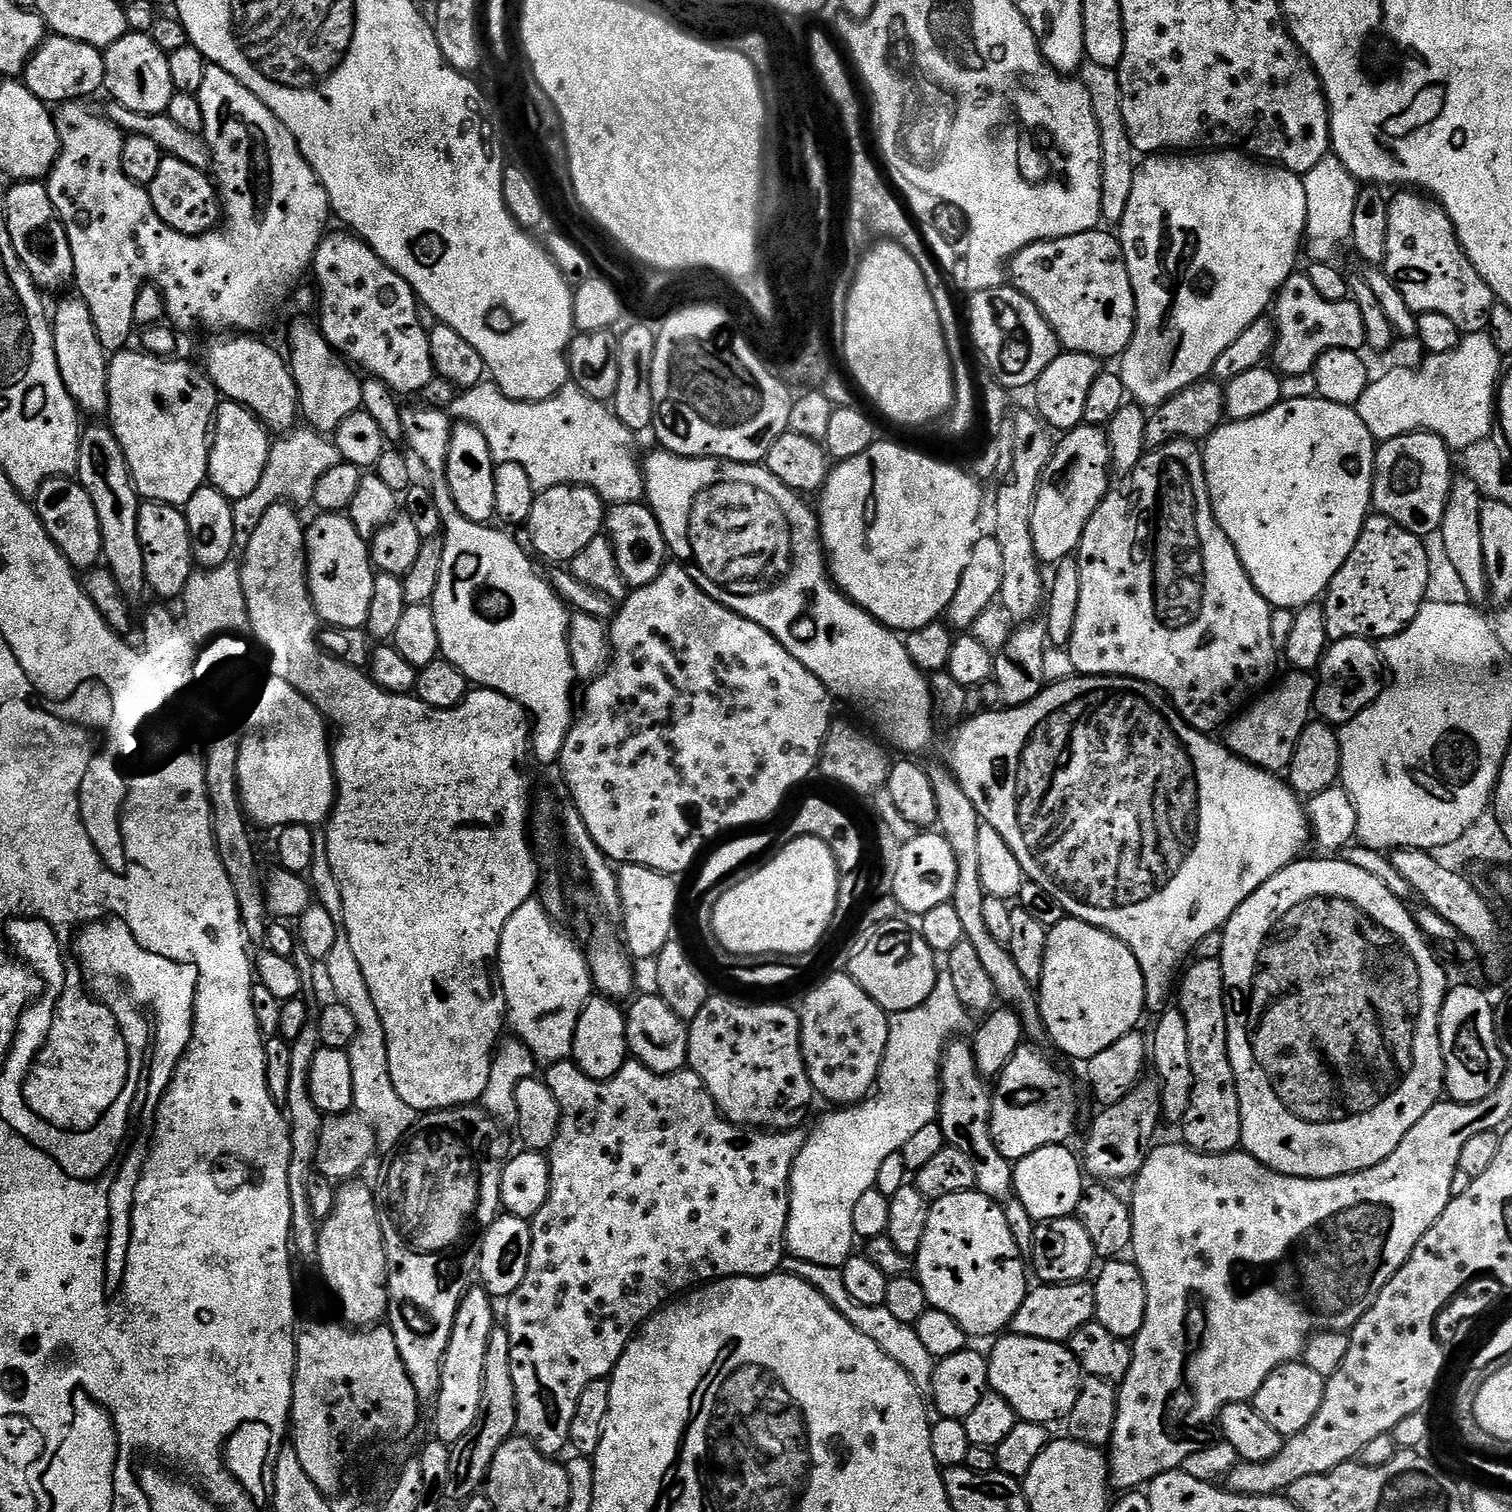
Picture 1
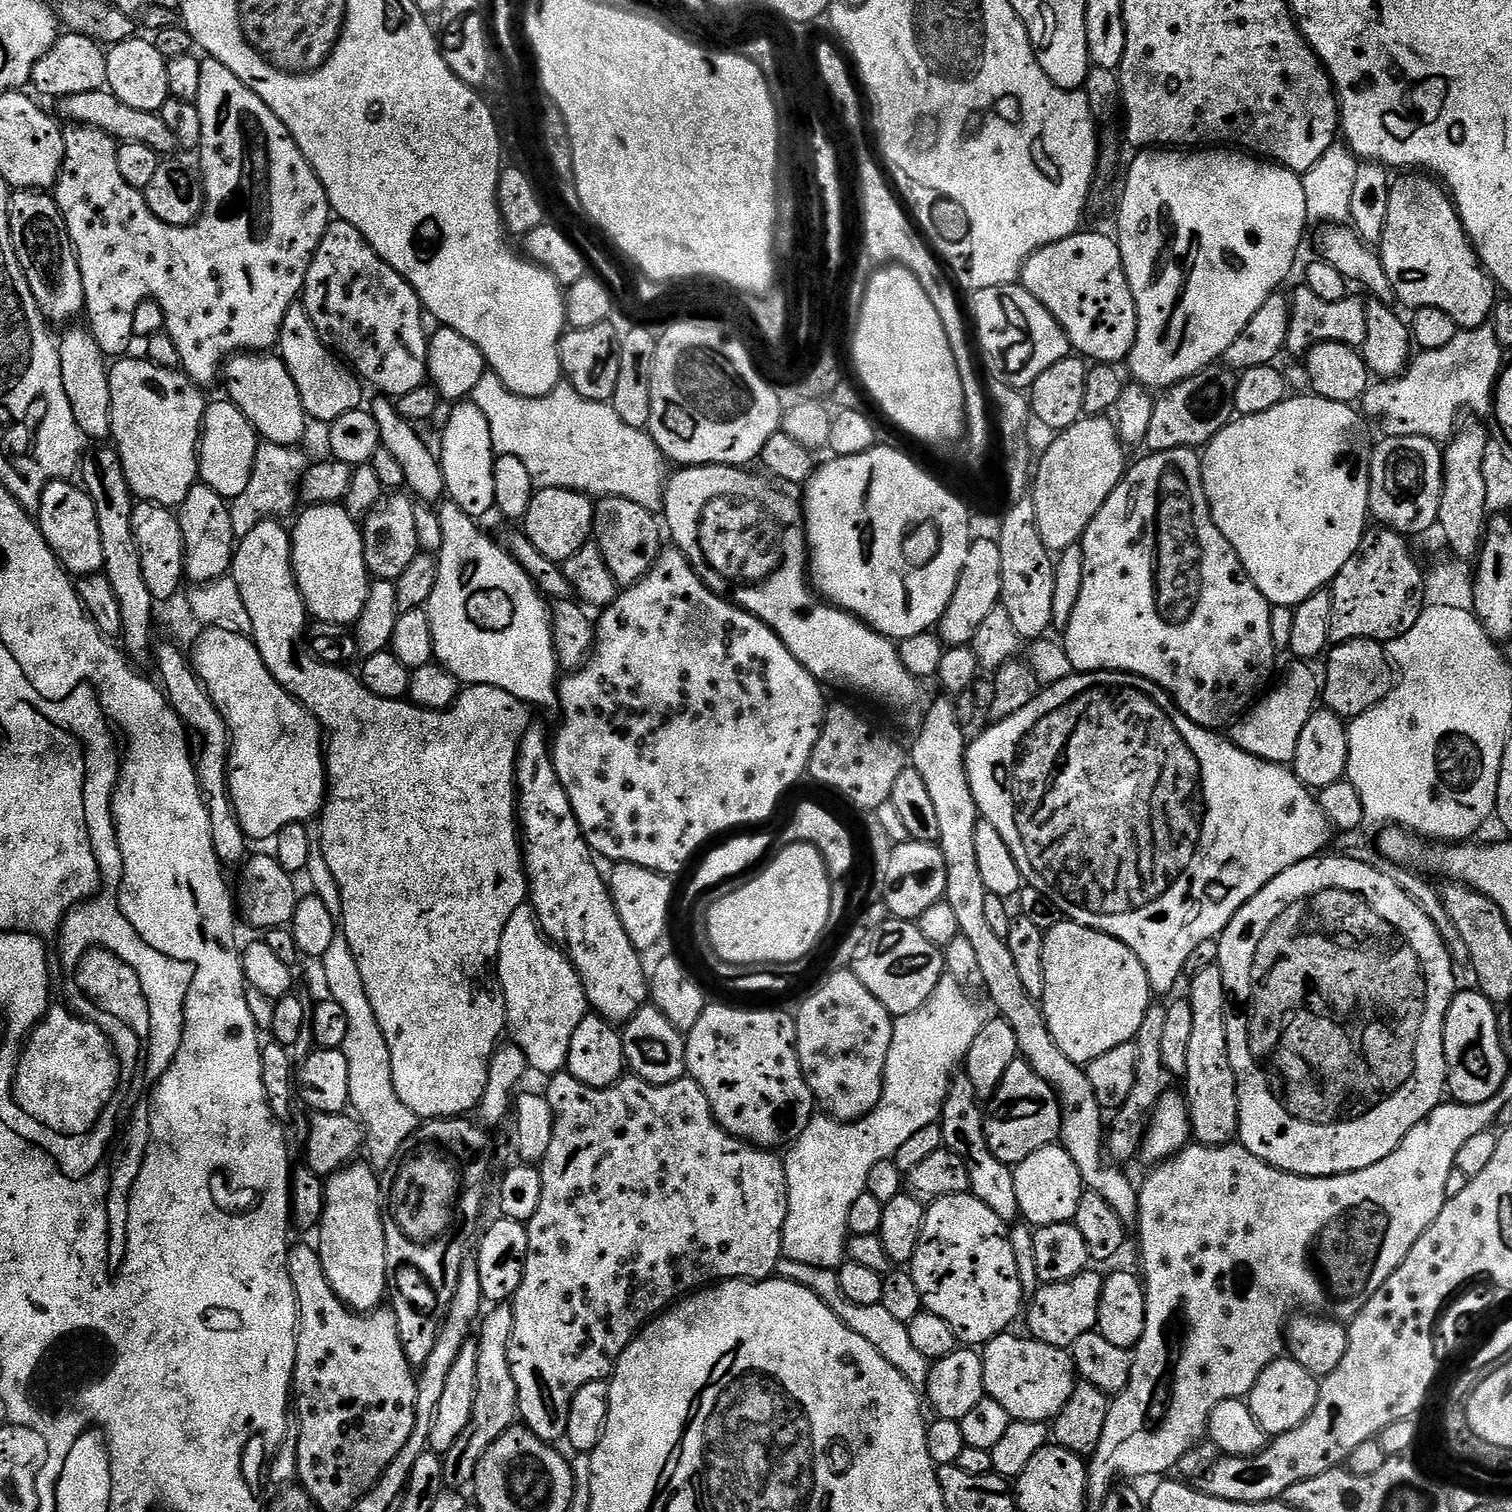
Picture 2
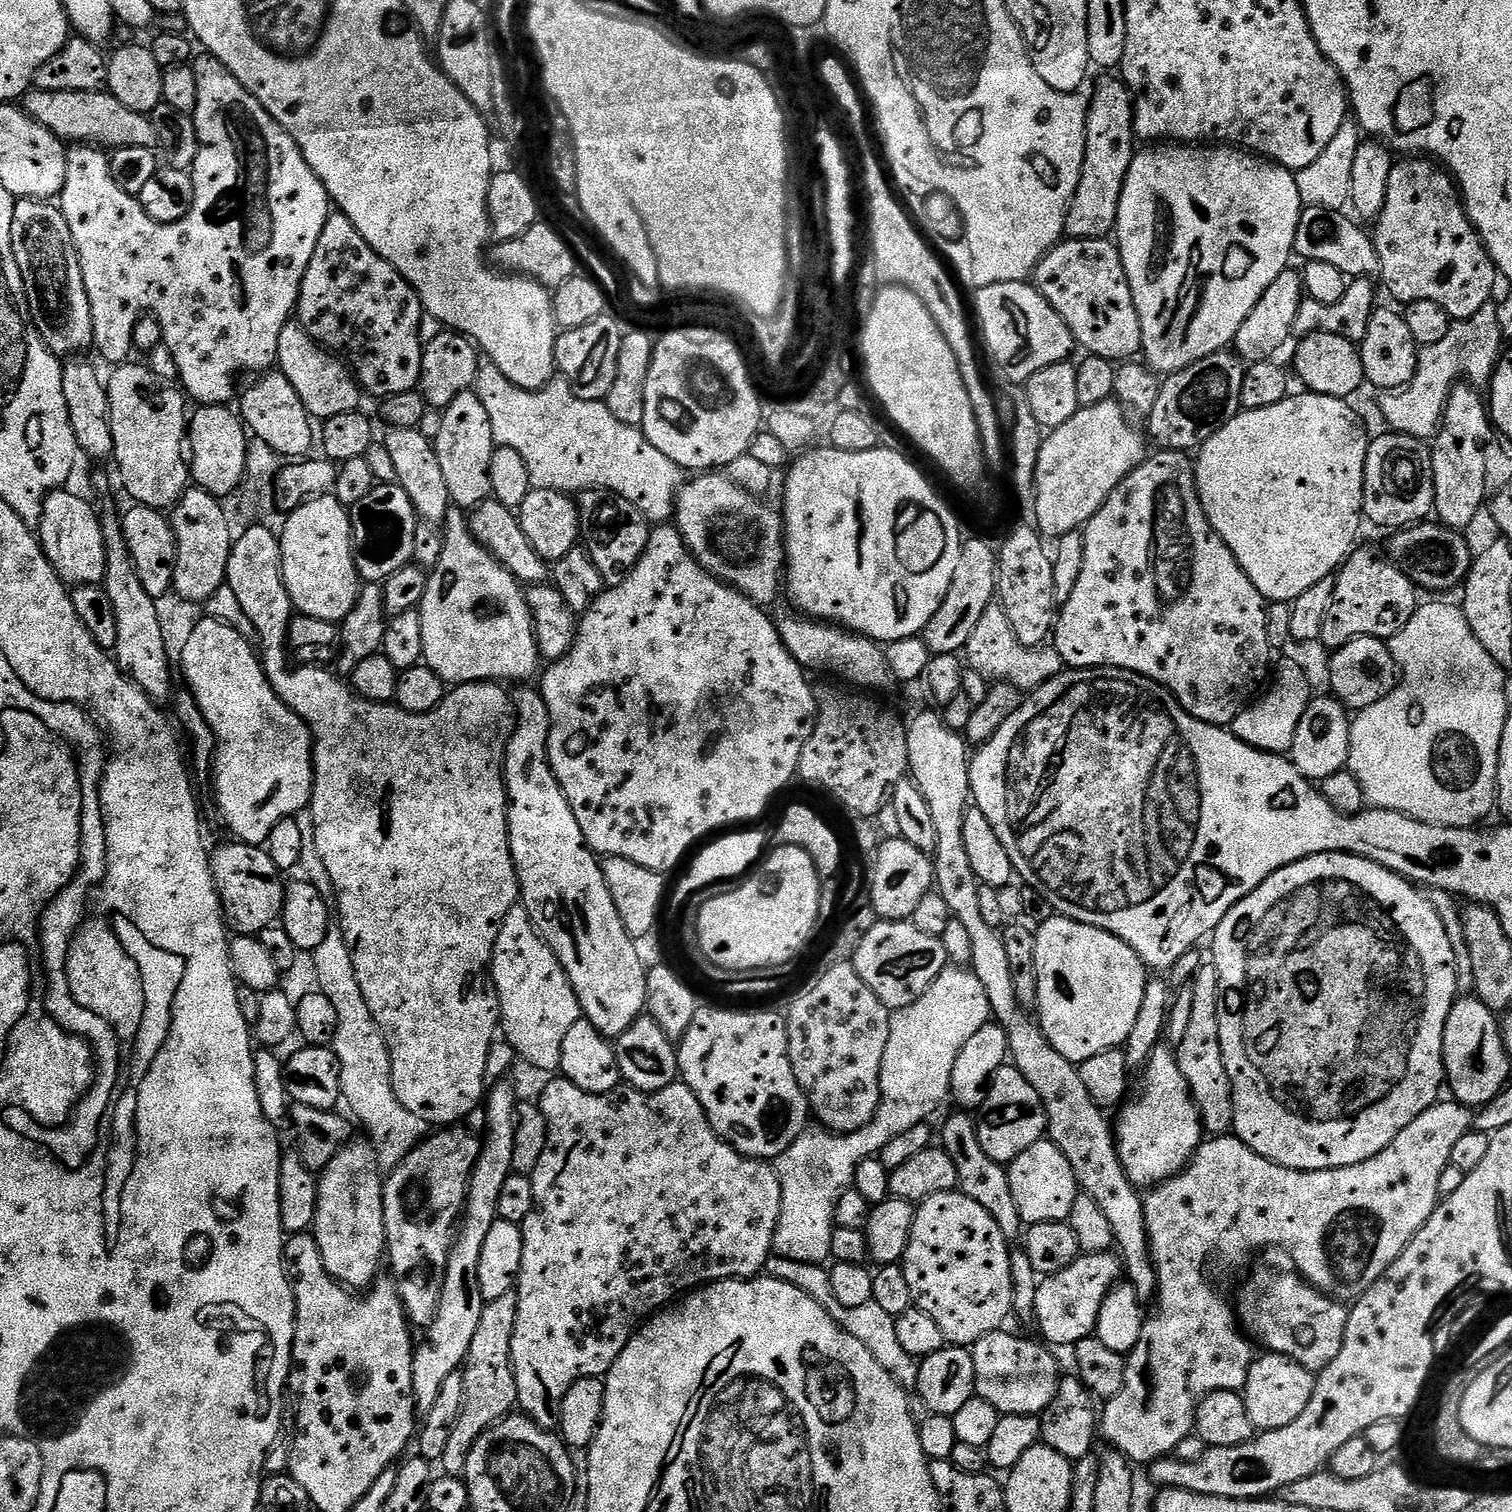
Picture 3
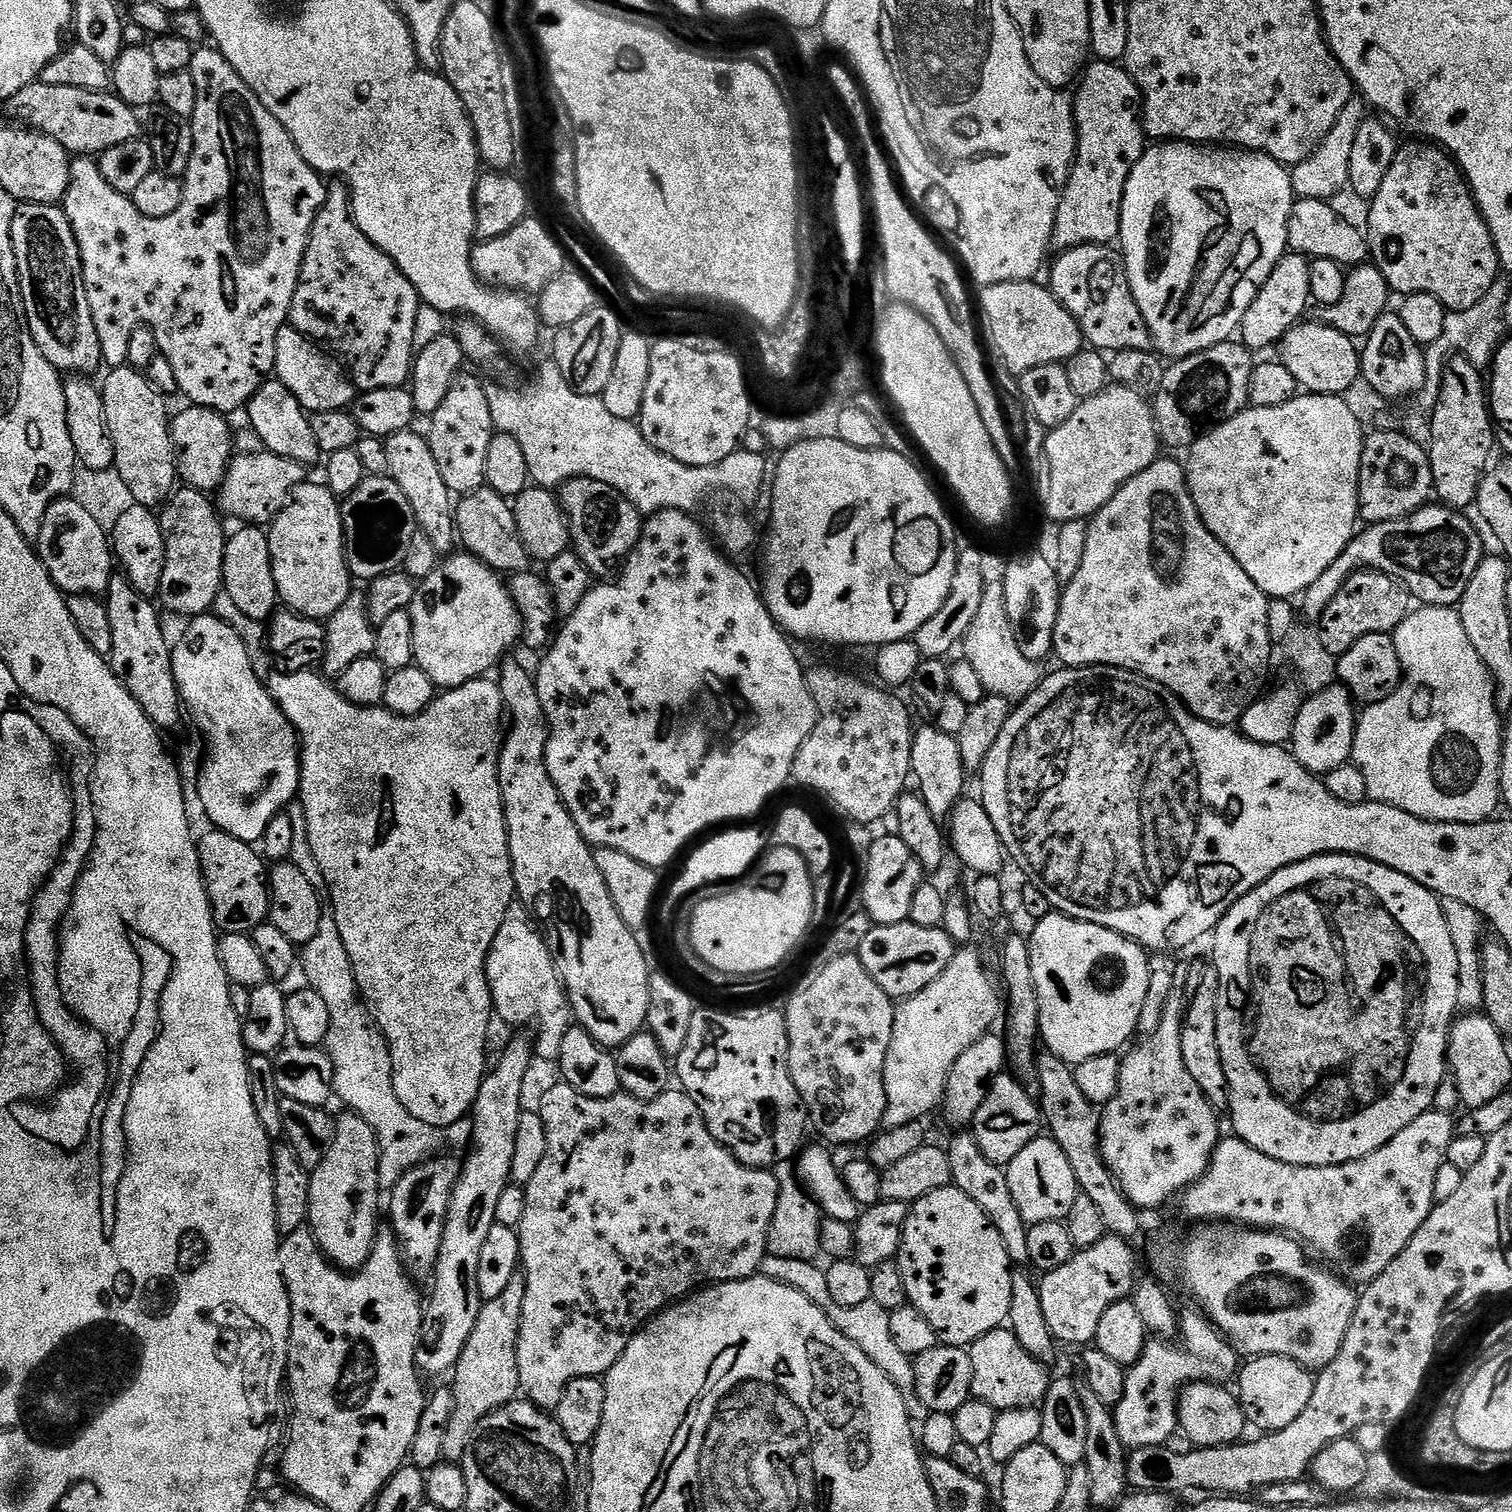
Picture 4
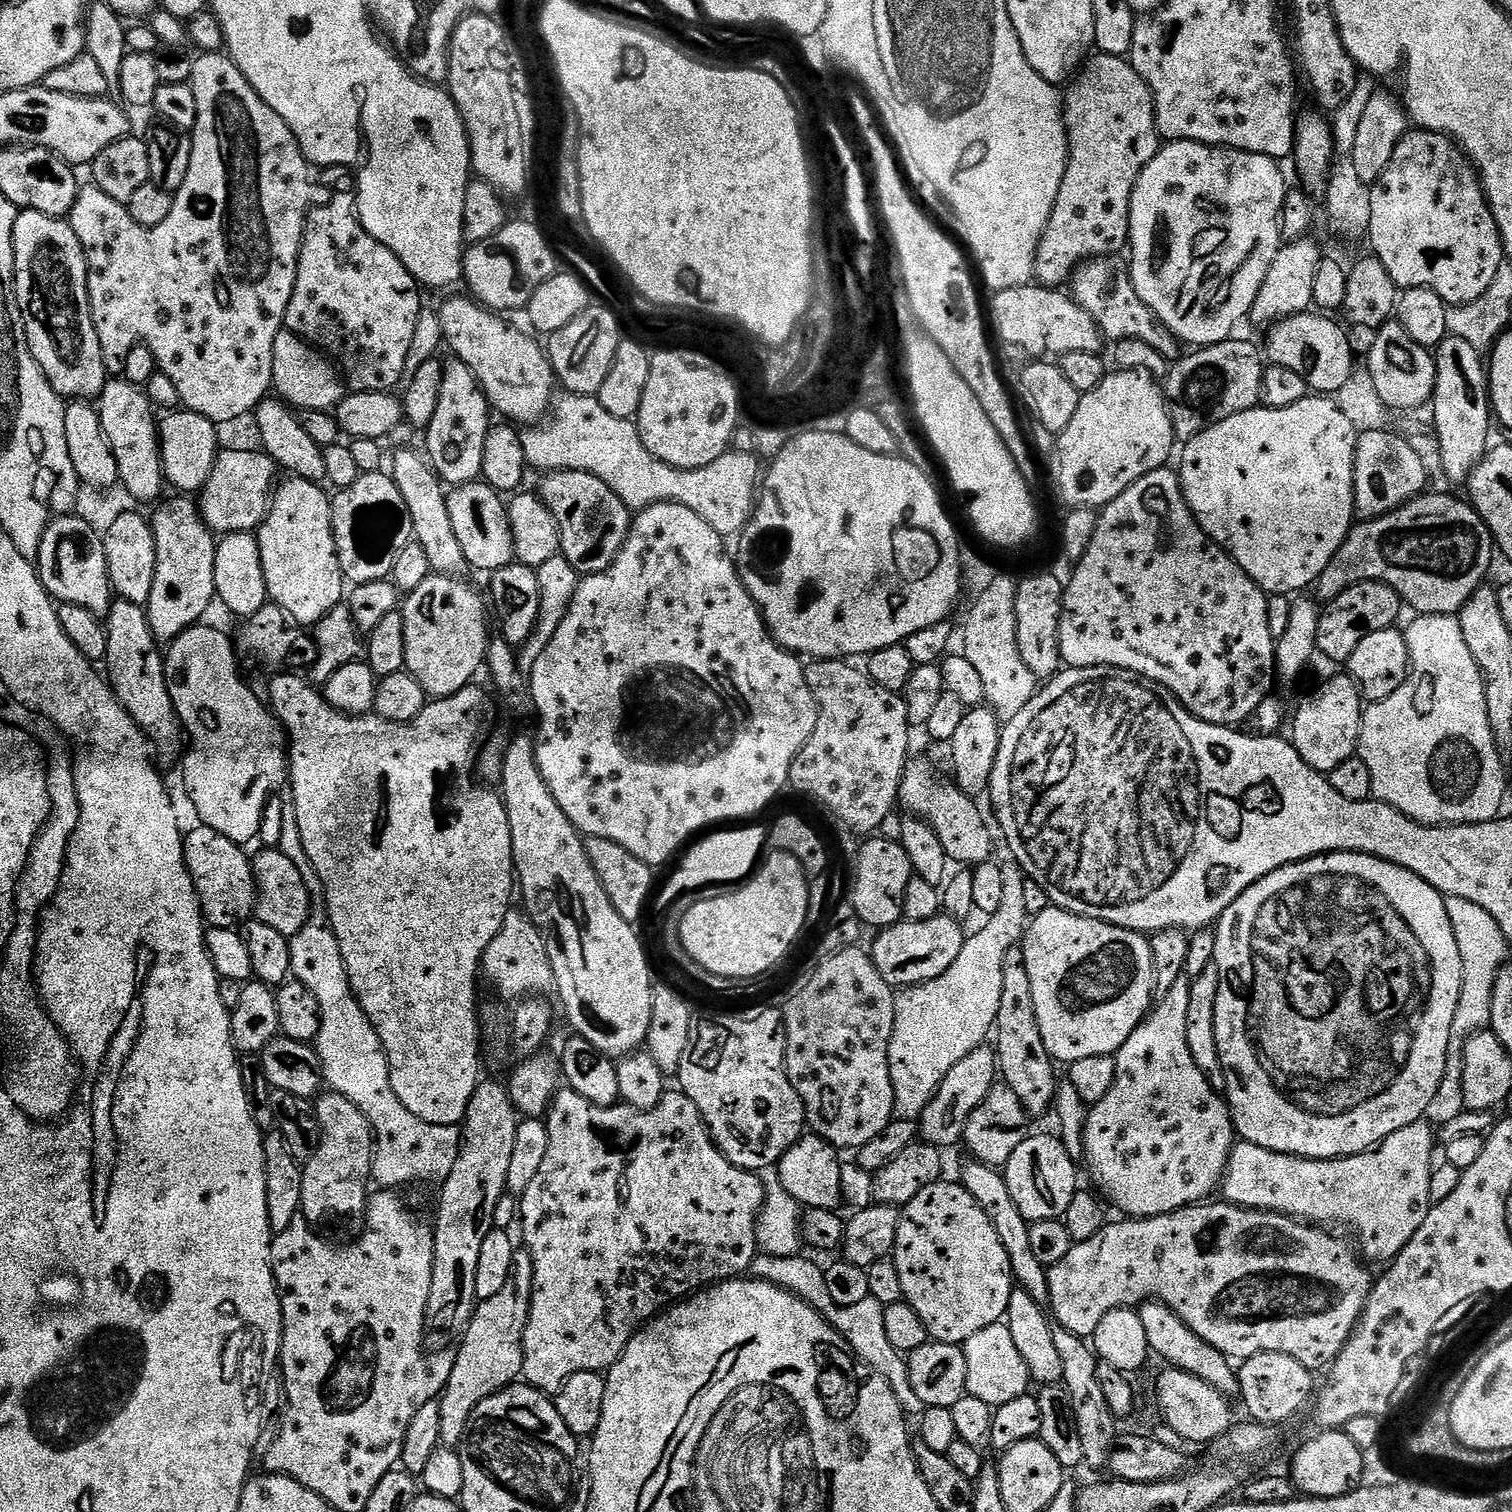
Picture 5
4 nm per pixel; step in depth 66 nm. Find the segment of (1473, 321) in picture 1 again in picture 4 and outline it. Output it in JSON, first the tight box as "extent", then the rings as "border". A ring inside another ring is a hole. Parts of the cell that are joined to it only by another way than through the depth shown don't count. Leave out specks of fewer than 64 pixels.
{"extent":[1366,142,1501,312],"border":[[[1431,142],[1412,143],[1416,144],[1401,143],[1397,147],[1386,179],[1367,205],[1366,239],[1371,263],[1386,278],[1389,289],[1393,293],[1400,292],[1401,297],[1434,294],[1434,298],[1438,298],[1449,312],[1470,310],[1470,306],[1480,301],[1490,286],[1498,283],[1499,276],[1496,275],[1501,275],[1500,256],[1496,252],[1494,238],[1456,161]]]}

